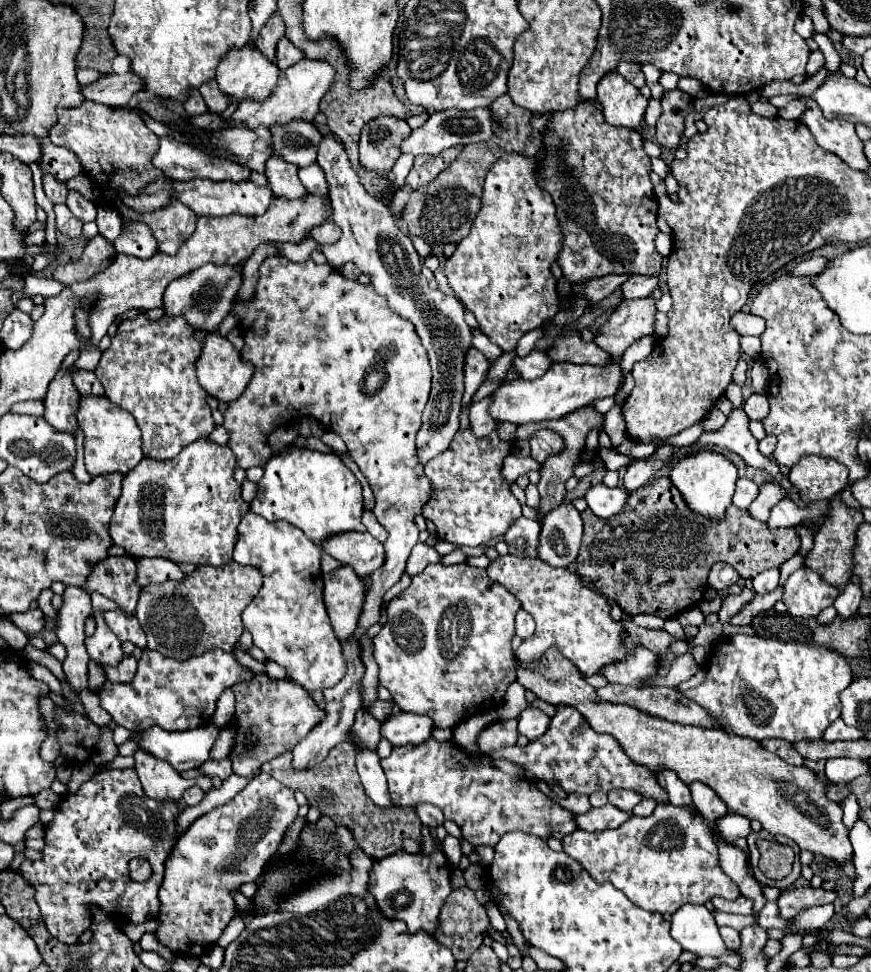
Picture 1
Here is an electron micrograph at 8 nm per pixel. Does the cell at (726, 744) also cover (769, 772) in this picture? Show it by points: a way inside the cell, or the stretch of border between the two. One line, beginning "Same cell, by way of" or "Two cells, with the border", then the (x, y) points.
Same cell, by way of (736, 742), (757, 761)

